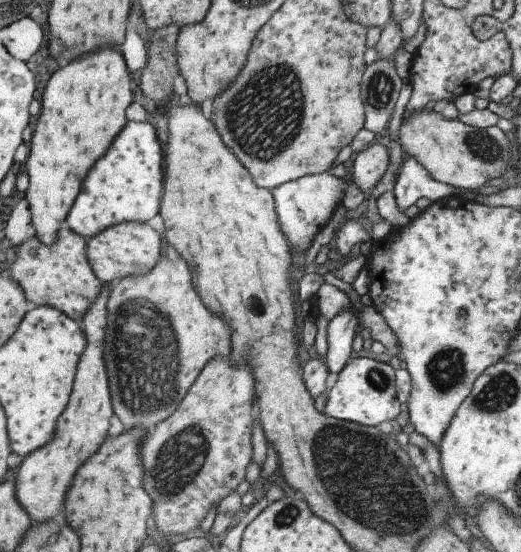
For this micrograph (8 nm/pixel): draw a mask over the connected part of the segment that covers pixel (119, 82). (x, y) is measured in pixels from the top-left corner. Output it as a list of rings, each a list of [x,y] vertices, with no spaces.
[[[102,49],[94,55],[88,55],[66,69],[58,71],[52,81],[48,83],[46,95],[44,95],[44,109],[38,121],[38,129],[34,133],[32,151],[25,165],[22,167],[29,177],[29,187],[25,197],[28,200],[32,214],[32,225],[35,233],[44,244],[53,246],[58,239],[59,231],[65,226],[68,214],[75,206],[83,183],[90,170],[106,155],[114,139],[120,135],[120,131],[126,127],[126,109],[134,101],[132,97],[132,75],[128,71],[128,65],[120,51],[116,49]]]

